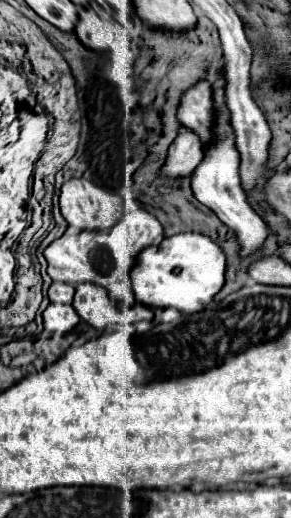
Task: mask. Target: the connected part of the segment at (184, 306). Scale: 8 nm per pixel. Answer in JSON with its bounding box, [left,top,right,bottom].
[131,232,225,314]

